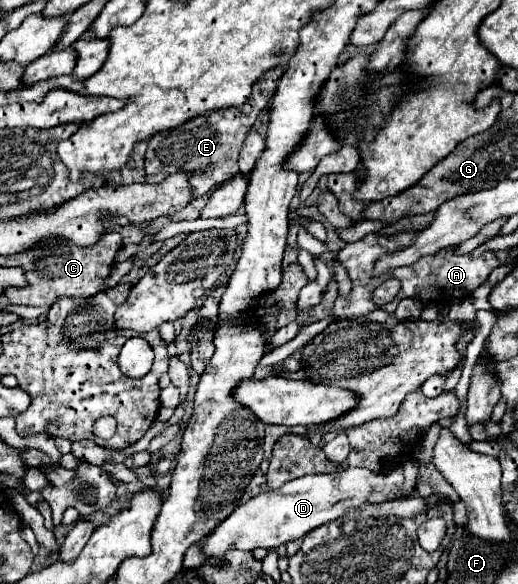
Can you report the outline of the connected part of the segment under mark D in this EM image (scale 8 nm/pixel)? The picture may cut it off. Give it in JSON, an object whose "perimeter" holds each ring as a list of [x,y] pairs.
{"perimeter":[[[389,465],[379,473],[365,469],[345,469],[335,475],[303,475],[285,483],[275,491],[259,493],[247,503],[239,505],[225,521],[221,521],[207,537],[201,539],[201,551],[205,557],[223,559],[229,549],[253,551],[257,547],[279,547],[307,535],[307,531],[335,521],[345,509],[361,507],[365,501],[381,503],[385,499],[405,497],[407,493],[393,493],[403,485],[403,467]]]}

